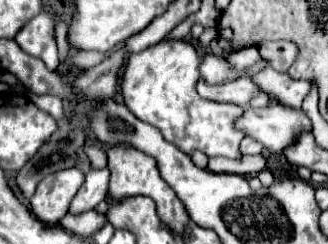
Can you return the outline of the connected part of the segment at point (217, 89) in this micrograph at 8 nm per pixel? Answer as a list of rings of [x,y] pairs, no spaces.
[[[238,78],[224,86],[208,86],[200,80],[198,94],[214,102],[234,102],[238,106],[248,106],[252,98],[262,94],[262,88],[258,88],[258,84],[254,84],[254,80],[250,78]]]

